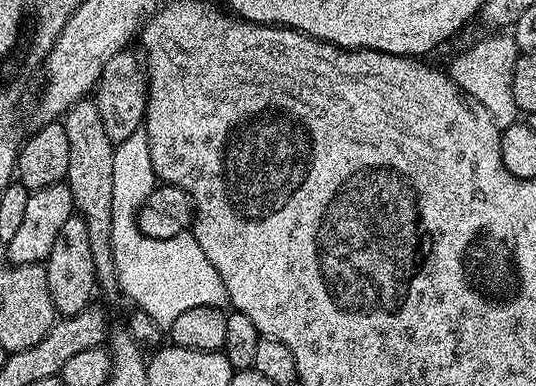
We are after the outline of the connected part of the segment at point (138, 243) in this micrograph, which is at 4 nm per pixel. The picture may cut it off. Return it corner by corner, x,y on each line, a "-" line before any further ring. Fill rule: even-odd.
146,128
138,129
129,138
115,146
112,164
112,231
110,245
114,259
113,275
118,288
133,301
136,308
149,315
163,331
167,331
185,311
193,307
223,309
228,304
225,283
217,275
217,267
209,263
201,243
190,232
173,239
153,239
140,231
138,215
140,207
157,184
153,163
149,154
-
151,245
167,245
171,249
171,265
167,269
179,269
179,285
151,285

